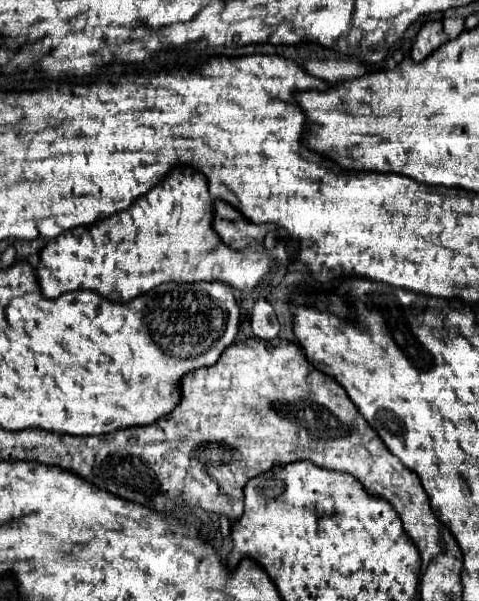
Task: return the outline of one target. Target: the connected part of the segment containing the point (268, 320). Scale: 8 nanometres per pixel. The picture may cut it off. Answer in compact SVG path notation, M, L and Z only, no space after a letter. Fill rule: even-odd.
M259 297L255 307L253 307L251 329L253 329L255 337L265 339L265 341L275 339L277 333L279 333L279 321L275 317L275 311L273 311L273 307L263 297Z

